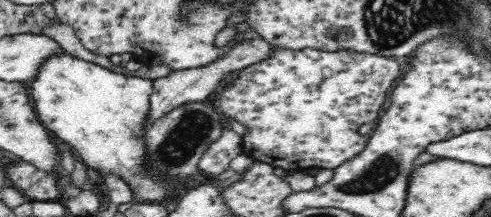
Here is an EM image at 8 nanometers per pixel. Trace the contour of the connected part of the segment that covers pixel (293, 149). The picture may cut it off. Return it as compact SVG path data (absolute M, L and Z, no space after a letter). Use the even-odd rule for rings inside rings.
M272 44L270 58L235 73L217 99L224 114L247 128L247 133L242 135L242 148L254 160L294 172L309 168L335 169L364 150L369 139L358 133L358 127L377 120L400 74L400 64L390 56L354 51L324 52L315 48L286 50Z

